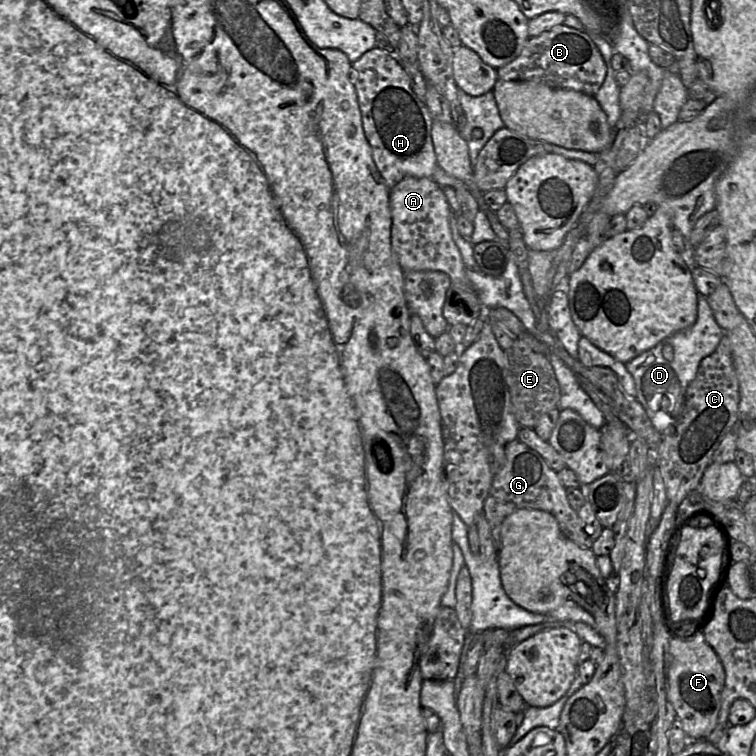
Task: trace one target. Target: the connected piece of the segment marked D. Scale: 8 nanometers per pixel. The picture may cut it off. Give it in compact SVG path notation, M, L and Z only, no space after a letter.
M698 293L697 319L690 328L665 338L625 364L635 382L636 399L646 411L654 428L661 434L681 416L686 390L695 378L701 361L716 350L725 334L717 324L707 298Z

